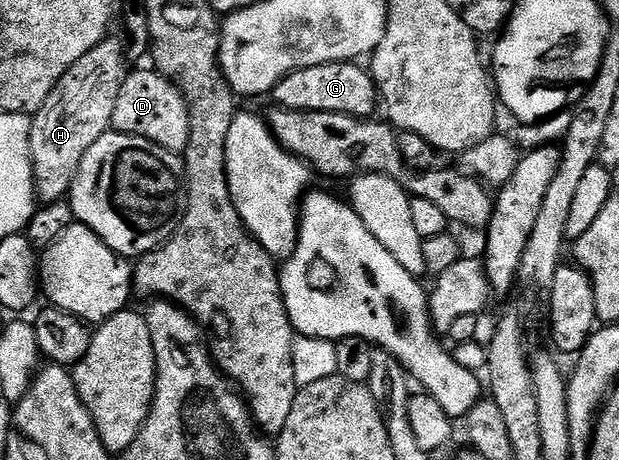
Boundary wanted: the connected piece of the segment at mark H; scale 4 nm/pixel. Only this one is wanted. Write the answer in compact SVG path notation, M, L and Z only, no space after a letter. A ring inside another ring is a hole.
M106 36L79 63L75 63L59 79L59 83L47 95L43 107L32 114L31 163L33 187L42 202L62 200L73 186L75 175L83 155L111 129L111 115L115 111L115 95L119 95L121 80L127 72L127 49L120 36Z

